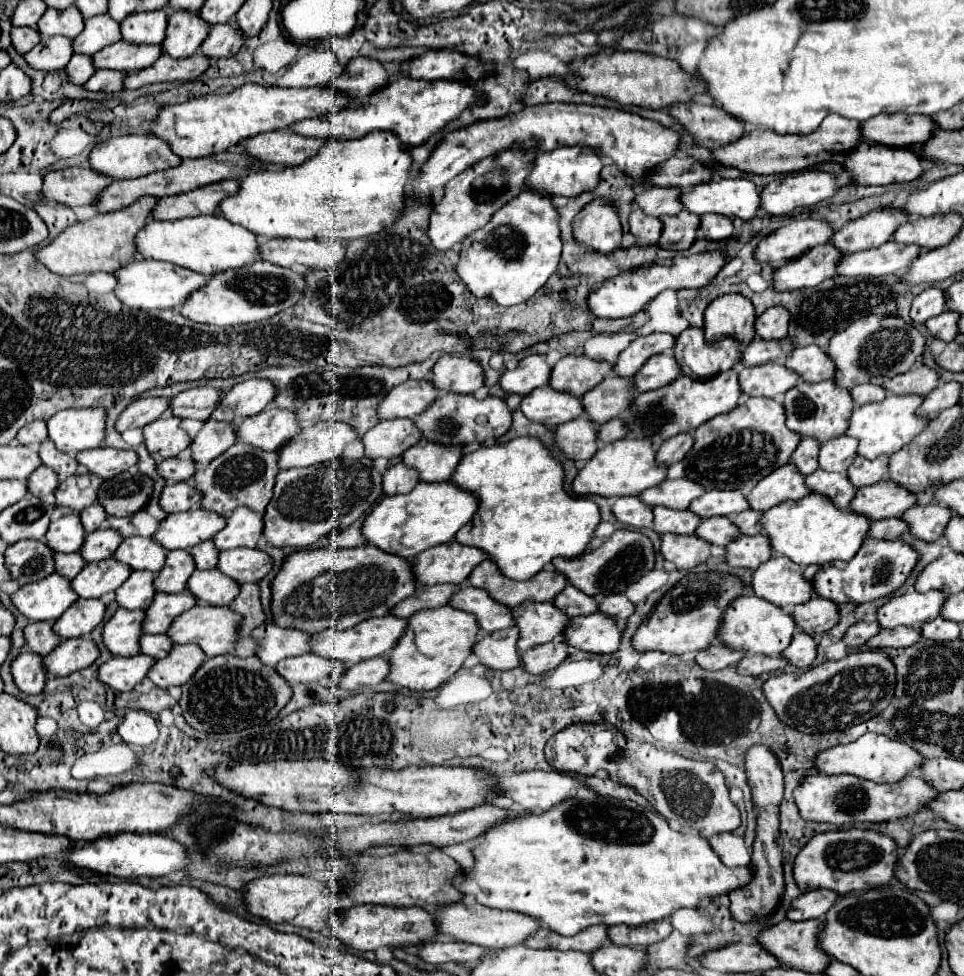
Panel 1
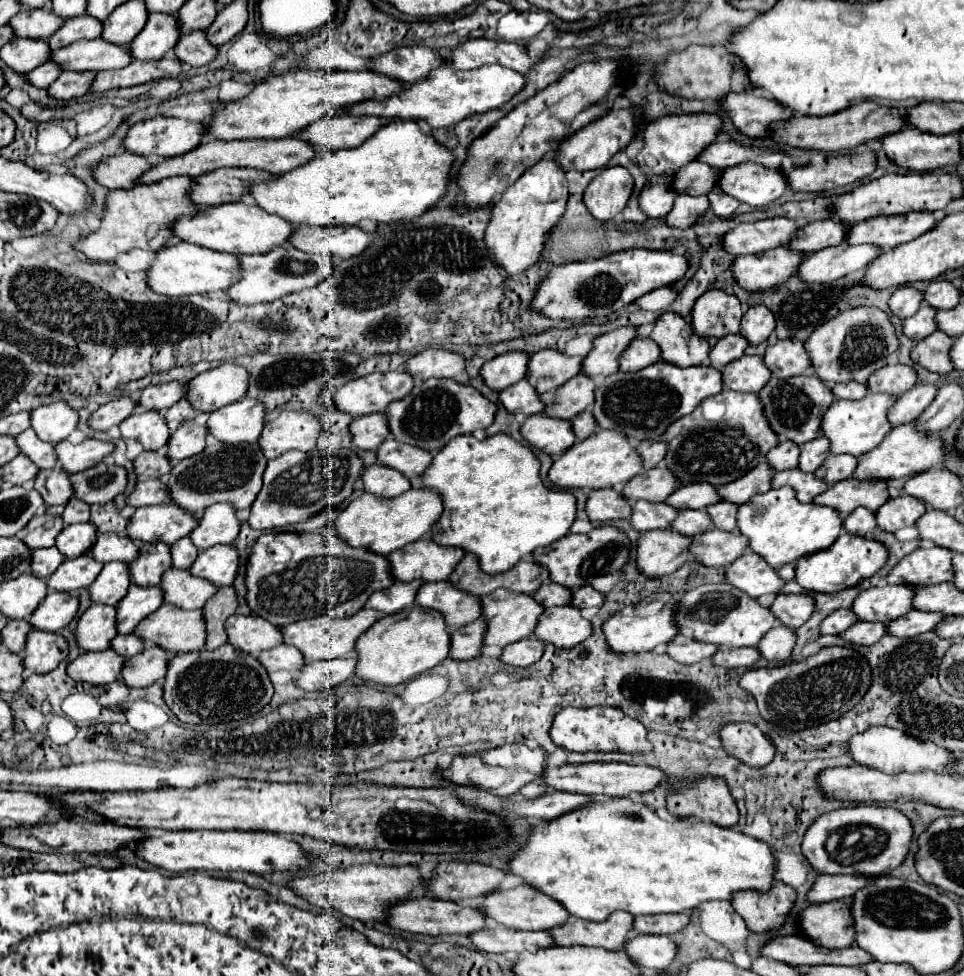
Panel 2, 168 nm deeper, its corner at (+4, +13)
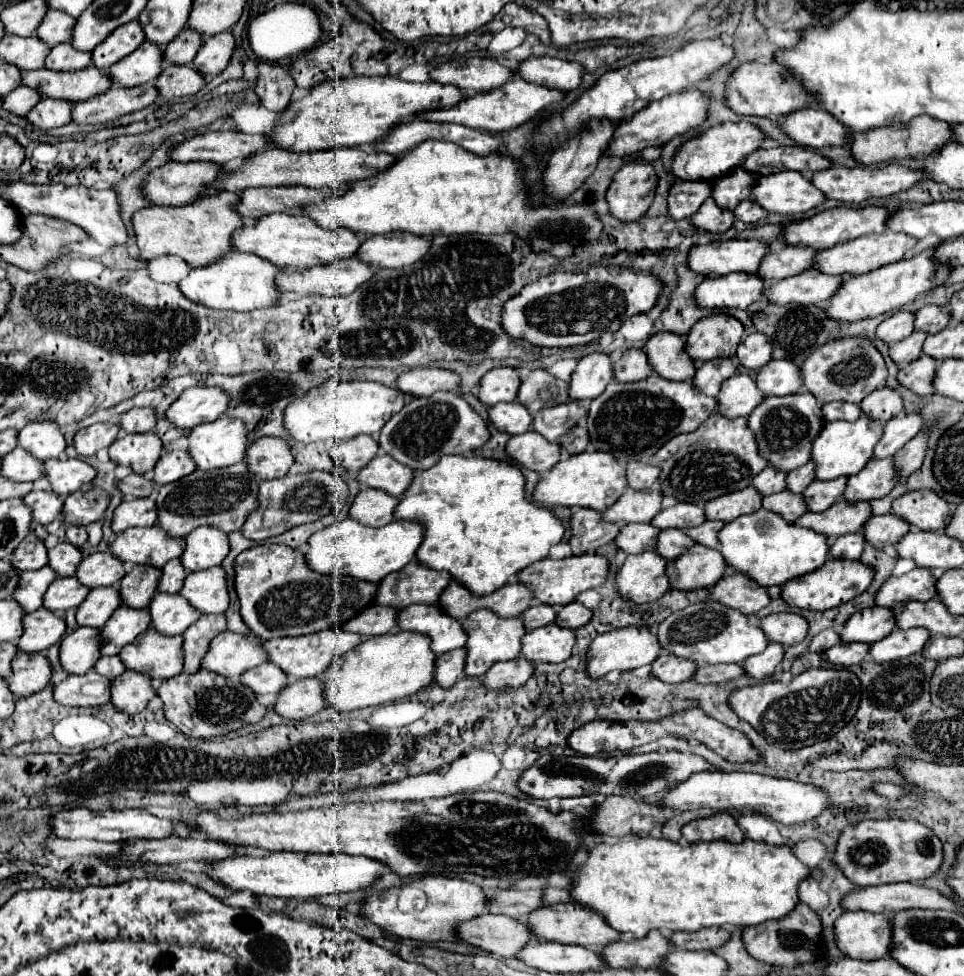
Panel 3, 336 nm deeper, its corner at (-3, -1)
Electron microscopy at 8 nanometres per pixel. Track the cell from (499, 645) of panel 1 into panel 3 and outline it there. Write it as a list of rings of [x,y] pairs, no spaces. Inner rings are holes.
[[[465,647],[439,655],[437,657],[437,669],[435,669],[435,681],[443,689],[451,687],[459,679],[459,675],[463,673],[465,659],[467,659],[467,649]]]

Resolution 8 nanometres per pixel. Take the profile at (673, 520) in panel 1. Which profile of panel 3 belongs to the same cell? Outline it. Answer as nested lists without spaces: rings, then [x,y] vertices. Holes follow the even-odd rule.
[[[629,523],[629,525],[621,527],[621,533],[615,539],[615,543],[627,555],[653,551],[657,547],[659,533],[661,533],[661,529],[651,525],[651,523]]]

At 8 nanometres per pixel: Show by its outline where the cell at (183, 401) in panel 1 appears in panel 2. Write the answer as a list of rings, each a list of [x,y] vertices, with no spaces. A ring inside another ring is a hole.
[[[160,383],[160,385],[142,389],[140,397],[138,397],[138,405],[148,411],[166,411],[184,395],[186,395],[186,385]]]

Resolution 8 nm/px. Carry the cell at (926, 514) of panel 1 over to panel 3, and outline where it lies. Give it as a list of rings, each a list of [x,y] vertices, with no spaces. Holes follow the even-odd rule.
[[[895,513],[871,517],[863,527],[863,535],[865,535],[867,543],[871,543],[873,547],[895,545],[909,531],[911,531],[911,525],[907,525],[907,521],[903,521],[903,517],[899,517]]]

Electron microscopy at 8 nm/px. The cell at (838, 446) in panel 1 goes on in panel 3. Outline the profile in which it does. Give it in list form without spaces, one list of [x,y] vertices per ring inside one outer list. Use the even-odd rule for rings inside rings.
[[[809,461],[803,467],[787,473],[787,489],[795,491],[795,493],[803,493],[805,487],[811,481],[815,481],[815,469],[817,469],[817,465],[813,461]]]

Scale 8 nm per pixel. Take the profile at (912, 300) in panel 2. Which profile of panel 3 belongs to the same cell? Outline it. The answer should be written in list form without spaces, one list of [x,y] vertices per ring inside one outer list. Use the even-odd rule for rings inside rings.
[[[897,311],[877,327],[877,337],[885,343],[897,343],[915,331],[915,313]]]

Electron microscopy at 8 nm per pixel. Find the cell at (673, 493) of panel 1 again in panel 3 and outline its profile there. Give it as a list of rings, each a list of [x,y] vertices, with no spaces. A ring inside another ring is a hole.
[[[627,489],[619,501],[603,511],[603,519],[609,523],[649,523],[661,511],[663,493],[659,489],[651,491],[635,491]]]

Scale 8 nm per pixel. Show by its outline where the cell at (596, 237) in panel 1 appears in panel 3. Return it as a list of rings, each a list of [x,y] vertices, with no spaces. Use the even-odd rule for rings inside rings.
[[[637,161],[623,165],[607,191],[611,215],[623,223],[641,219],[653,201],[655,185],[657,177],[649,163]]]

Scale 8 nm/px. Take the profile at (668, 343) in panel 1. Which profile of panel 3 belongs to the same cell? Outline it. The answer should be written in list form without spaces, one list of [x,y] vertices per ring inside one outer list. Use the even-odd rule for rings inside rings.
[[[589,353],[579,359],[577,369],[571,375],[569,397],[571,399],[595,399],[613,381],[613,361],[605,353]]]

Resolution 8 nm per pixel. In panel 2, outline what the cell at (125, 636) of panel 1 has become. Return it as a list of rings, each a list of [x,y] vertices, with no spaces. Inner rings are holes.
[[[90,605],[76,623],[76,645],[82,651],[104,651],[116,637],[116,607]]]

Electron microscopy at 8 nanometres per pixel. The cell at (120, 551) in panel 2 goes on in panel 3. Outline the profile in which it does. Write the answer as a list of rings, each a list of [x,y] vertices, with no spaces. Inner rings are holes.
[[[93,553],[85,557],[77,571],[77,579],[91,589],[103,585],[117,585],[123,575],[123,561],[111,553]]]

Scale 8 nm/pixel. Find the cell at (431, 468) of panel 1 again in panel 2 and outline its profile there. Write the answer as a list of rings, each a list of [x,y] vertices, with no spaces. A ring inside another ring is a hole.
[[[386,439],[376,449],[376,463],[384,465],[384,467],[392,467],[392,469],[404,473],[404,477],[408,477],[408,479],[420,477],[430,461],[432,461],[432,453],[428,453],[420,447],[392,441],[392,439]]]

